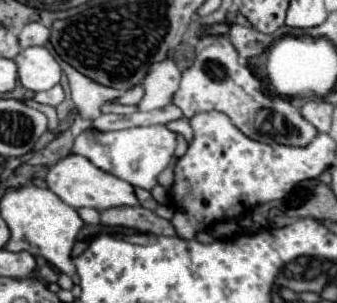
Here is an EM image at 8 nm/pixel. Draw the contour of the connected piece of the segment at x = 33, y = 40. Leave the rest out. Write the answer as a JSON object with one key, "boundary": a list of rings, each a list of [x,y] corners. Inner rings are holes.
{"boundary":[[[29,22],[19,32],[19,44],[21,44],[21,48],[45,46],[49,42],[49,34],[51,34],[51,30],[47,26],[43,26],[41,22]]]}

